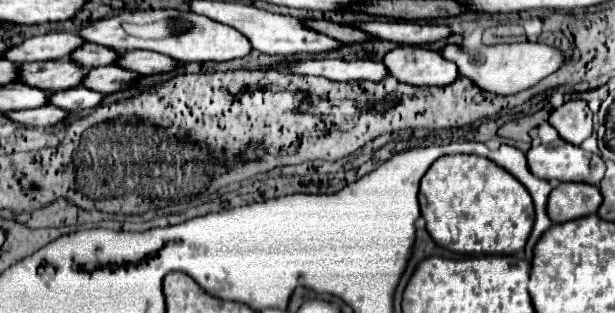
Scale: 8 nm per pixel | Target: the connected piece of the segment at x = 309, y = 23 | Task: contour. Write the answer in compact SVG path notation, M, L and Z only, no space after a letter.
M306 19L302 23L304 23L304 27L316 31L316 33L328 35L340 43L362 43L366 39L372 39L370 35L364 35L364 31L358 31L350 25L338 25L332 21L312 21L312 19Z

